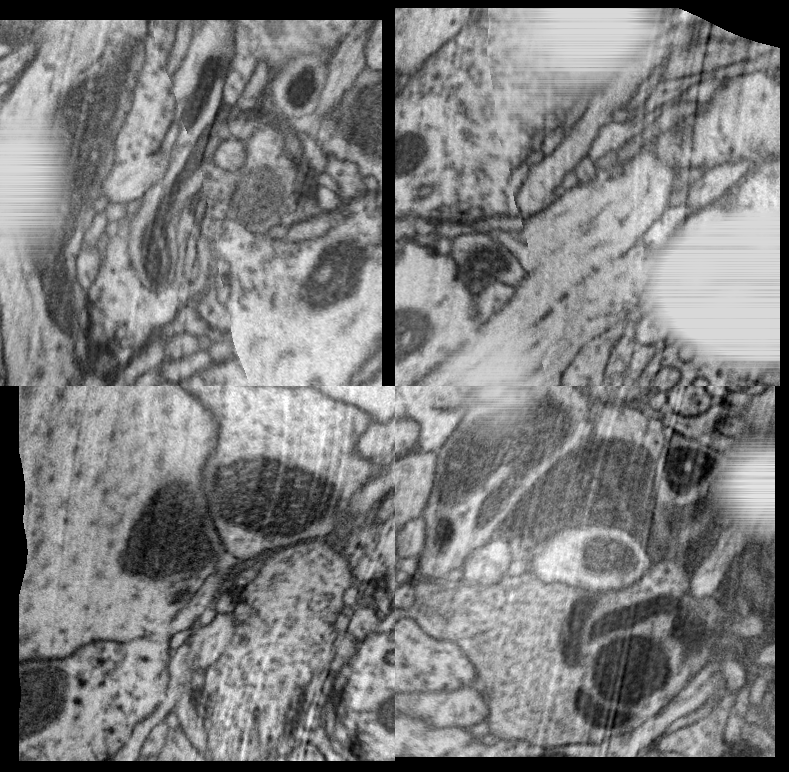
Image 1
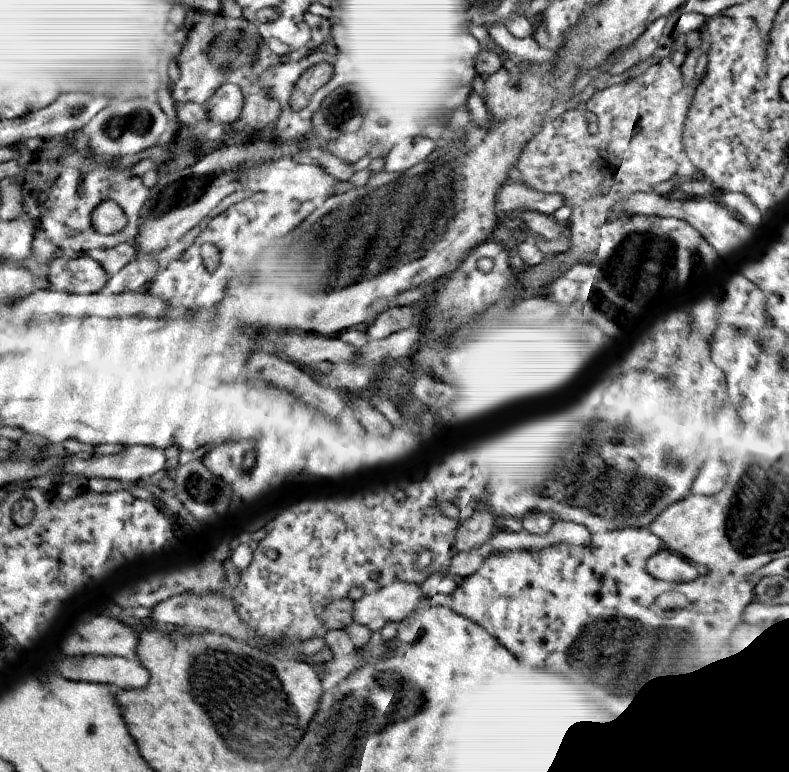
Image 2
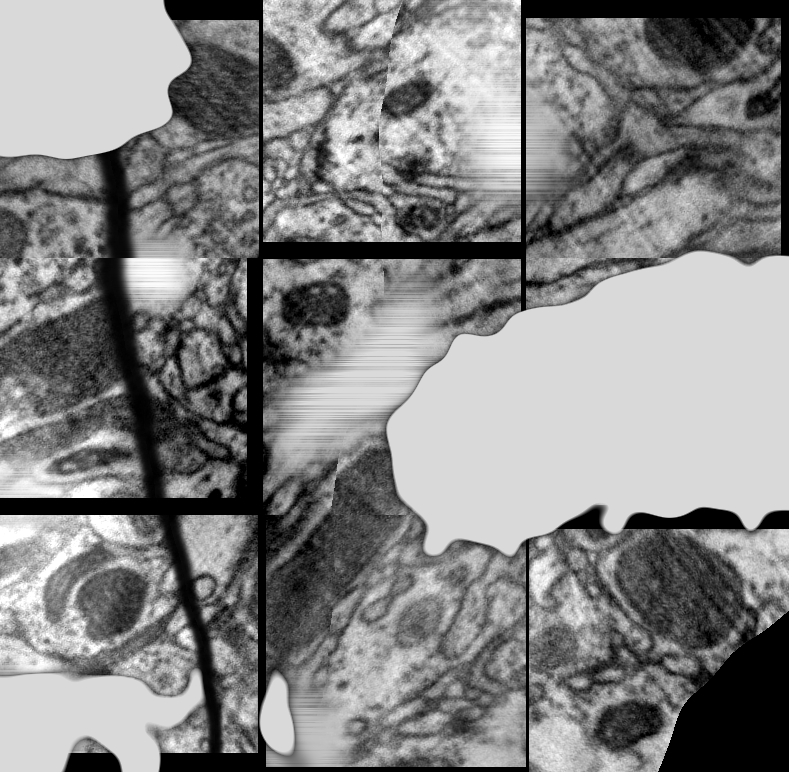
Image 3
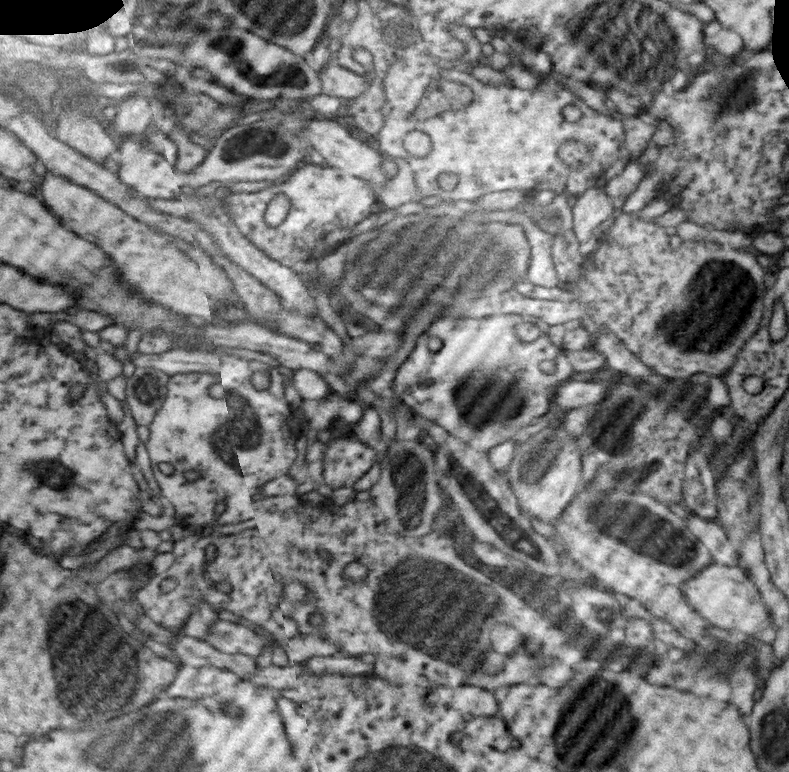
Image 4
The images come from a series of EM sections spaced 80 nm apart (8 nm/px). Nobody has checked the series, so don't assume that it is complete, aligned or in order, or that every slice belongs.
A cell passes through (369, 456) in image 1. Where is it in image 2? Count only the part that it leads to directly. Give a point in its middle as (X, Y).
(123, 673)

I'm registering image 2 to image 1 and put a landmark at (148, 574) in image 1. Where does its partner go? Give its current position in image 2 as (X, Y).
(421, 677)

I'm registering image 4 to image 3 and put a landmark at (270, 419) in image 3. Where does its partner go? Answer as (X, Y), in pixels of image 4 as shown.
(343, 400)

